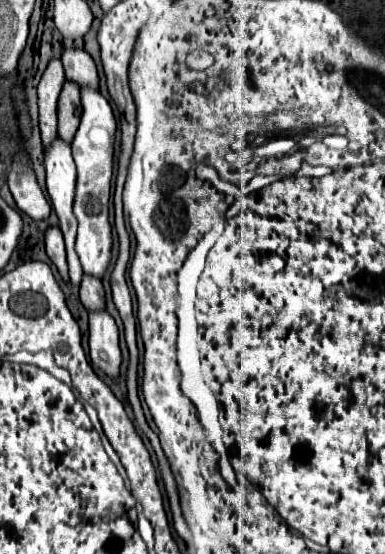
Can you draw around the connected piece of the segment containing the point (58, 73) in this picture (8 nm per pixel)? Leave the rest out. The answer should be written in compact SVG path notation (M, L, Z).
M50 59L46 71L42 73L42 79L38 83L38 109L40 109L40 131L42 131L42 143L44 149L50 145L50 141L56 139L56 101L62 91L62 83L66 81L64 69L60 59Z

